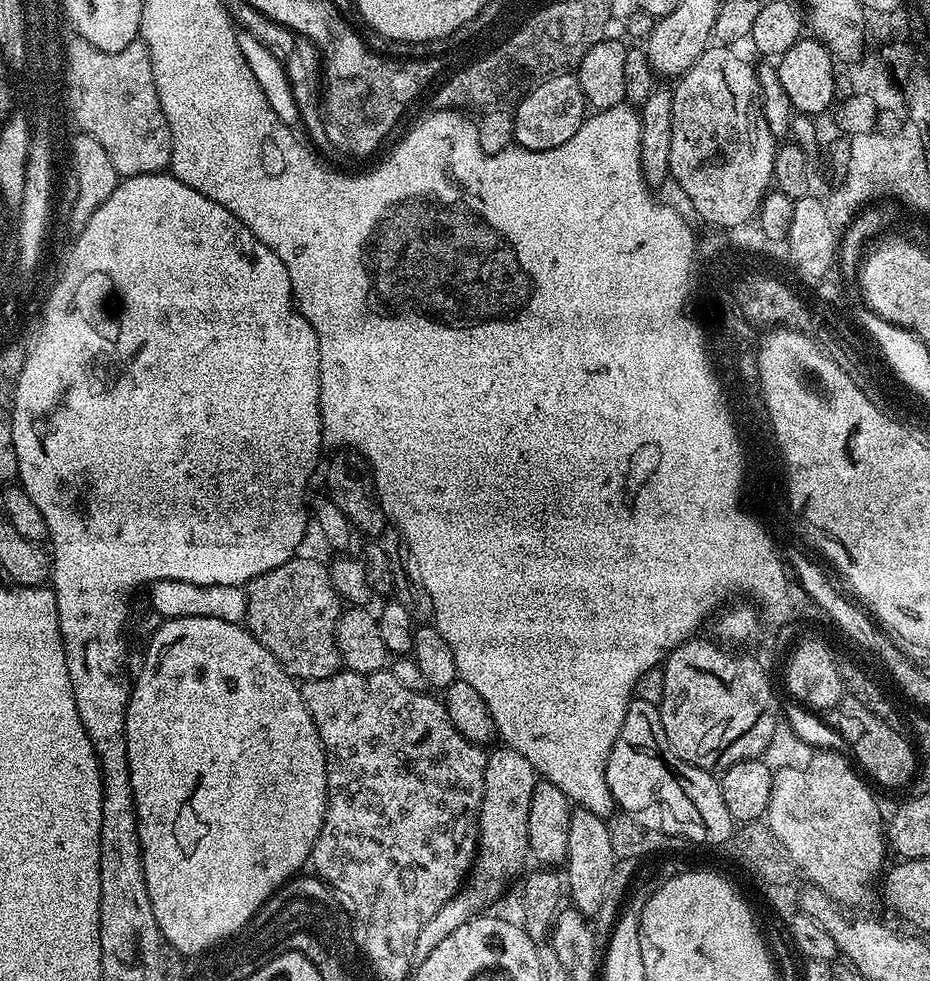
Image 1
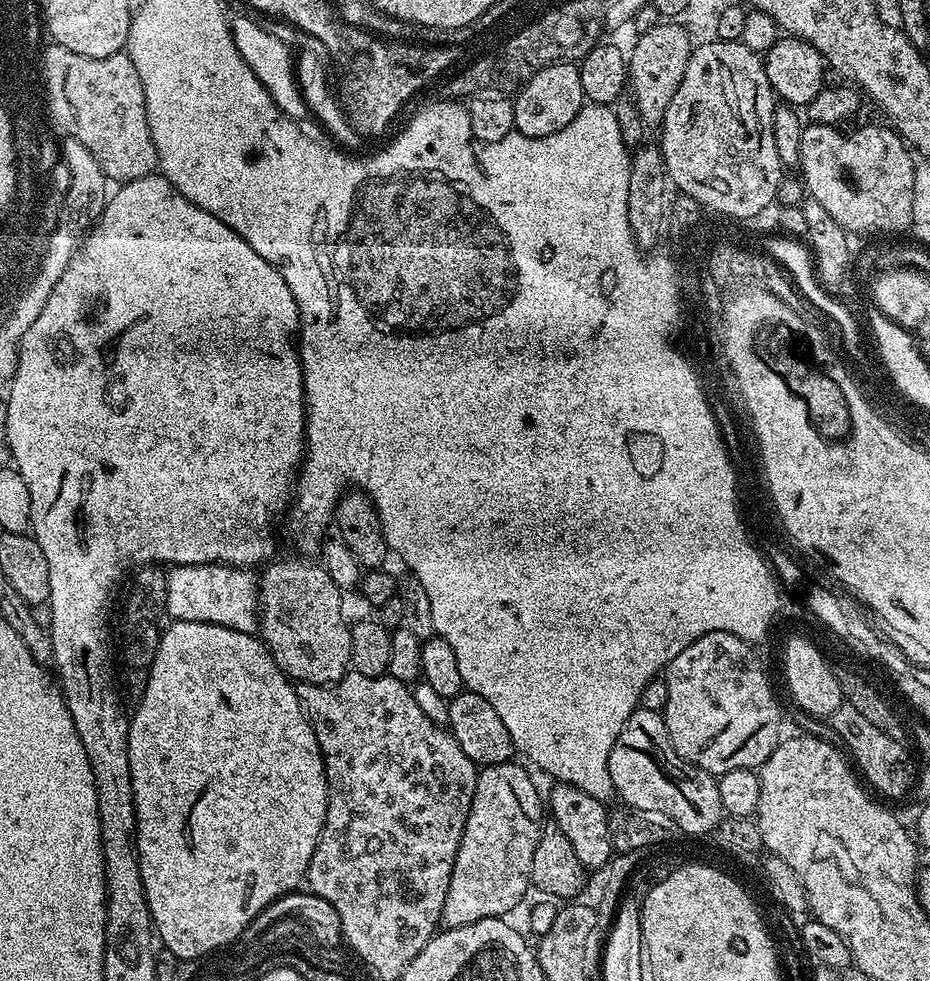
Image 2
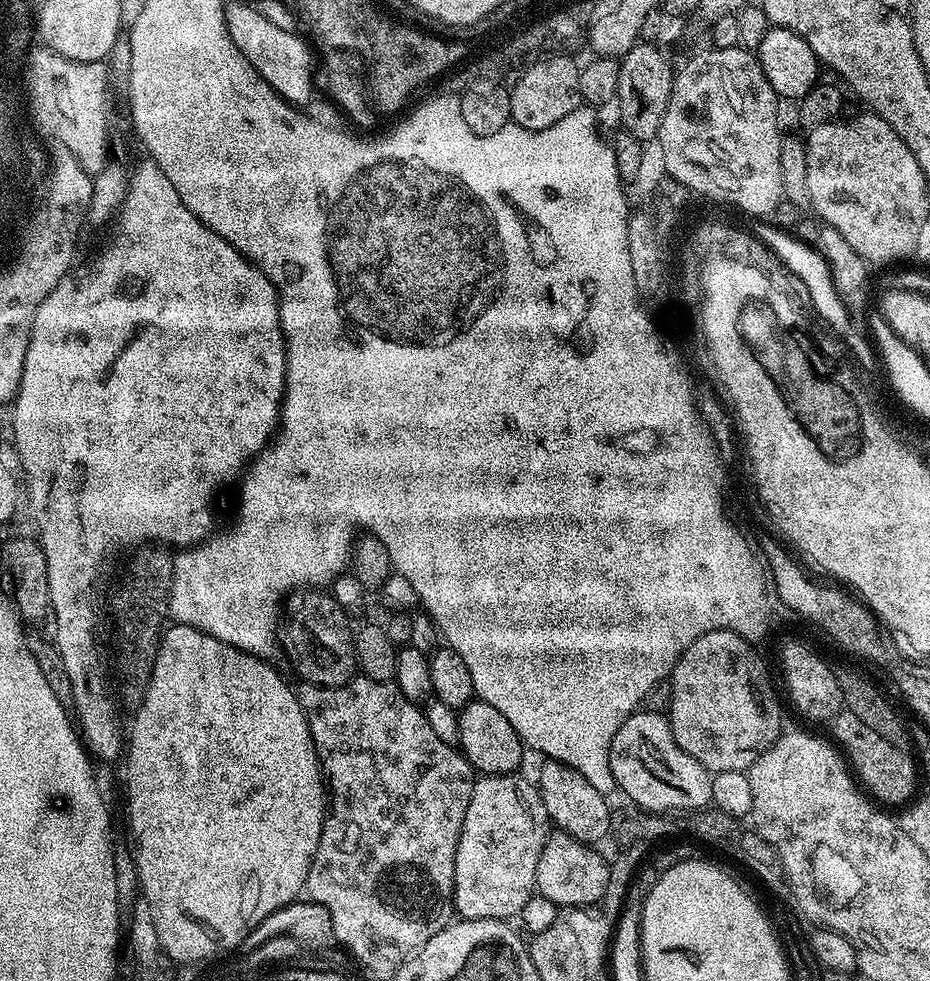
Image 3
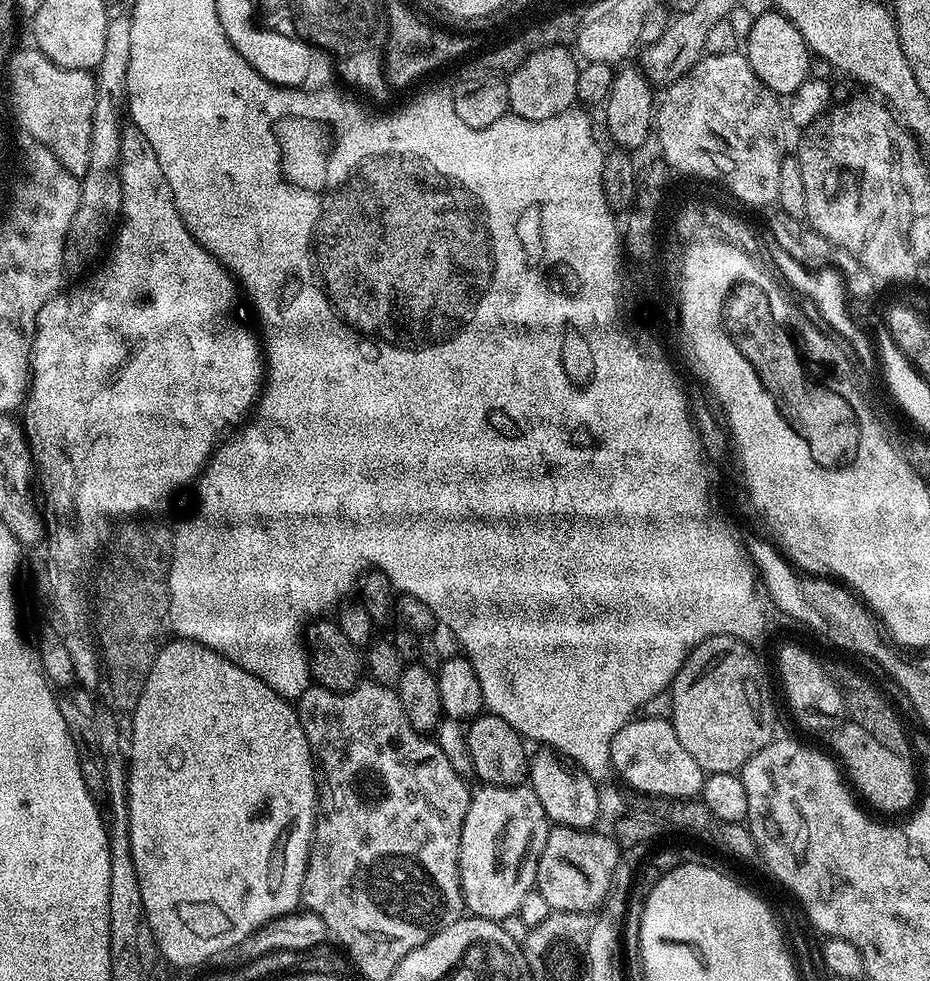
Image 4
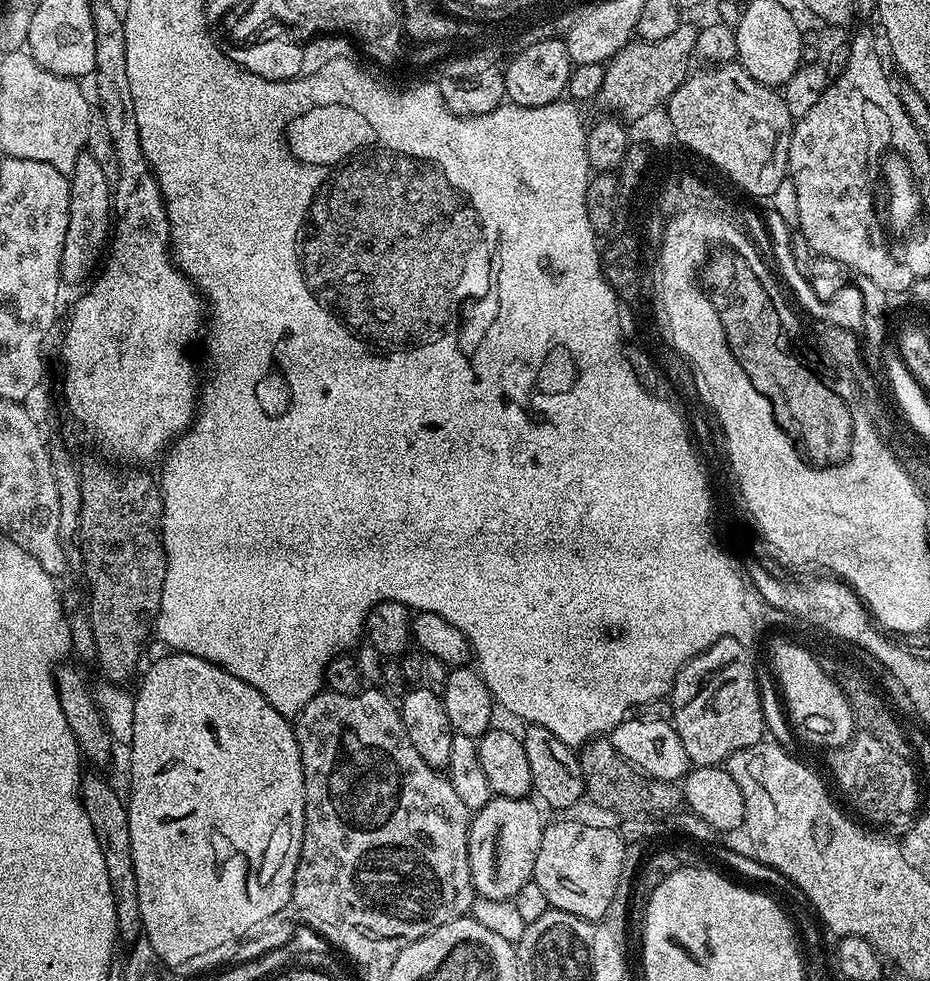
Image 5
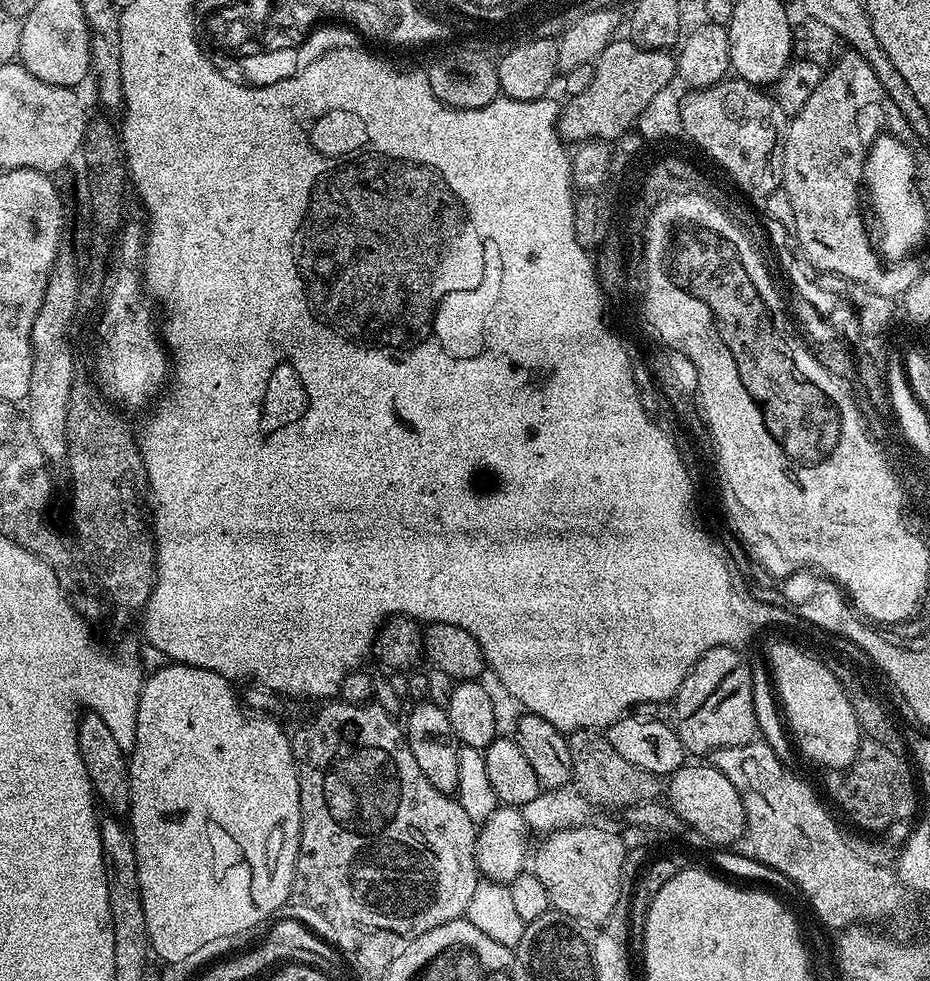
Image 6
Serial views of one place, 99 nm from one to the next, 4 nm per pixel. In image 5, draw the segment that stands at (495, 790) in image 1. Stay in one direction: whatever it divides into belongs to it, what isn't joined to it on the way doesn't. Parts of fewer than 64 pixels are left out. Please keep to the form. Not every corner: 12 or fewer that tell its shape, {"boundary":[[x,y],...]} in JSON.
{"boundary":[[497,796],[468,826],[477,897],[512,900],[532,880],[545,821]]}

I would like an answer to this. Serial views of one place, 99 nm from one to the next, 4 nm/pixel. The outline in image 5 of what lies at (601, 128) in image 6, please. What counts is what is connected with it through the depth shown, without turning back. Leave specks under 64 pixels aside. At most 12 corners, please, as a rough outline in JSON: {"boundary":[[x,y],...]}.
{"boundary":[[697,29],[630,42],[607,61],[604,100],[646,112],[694,63]]}

